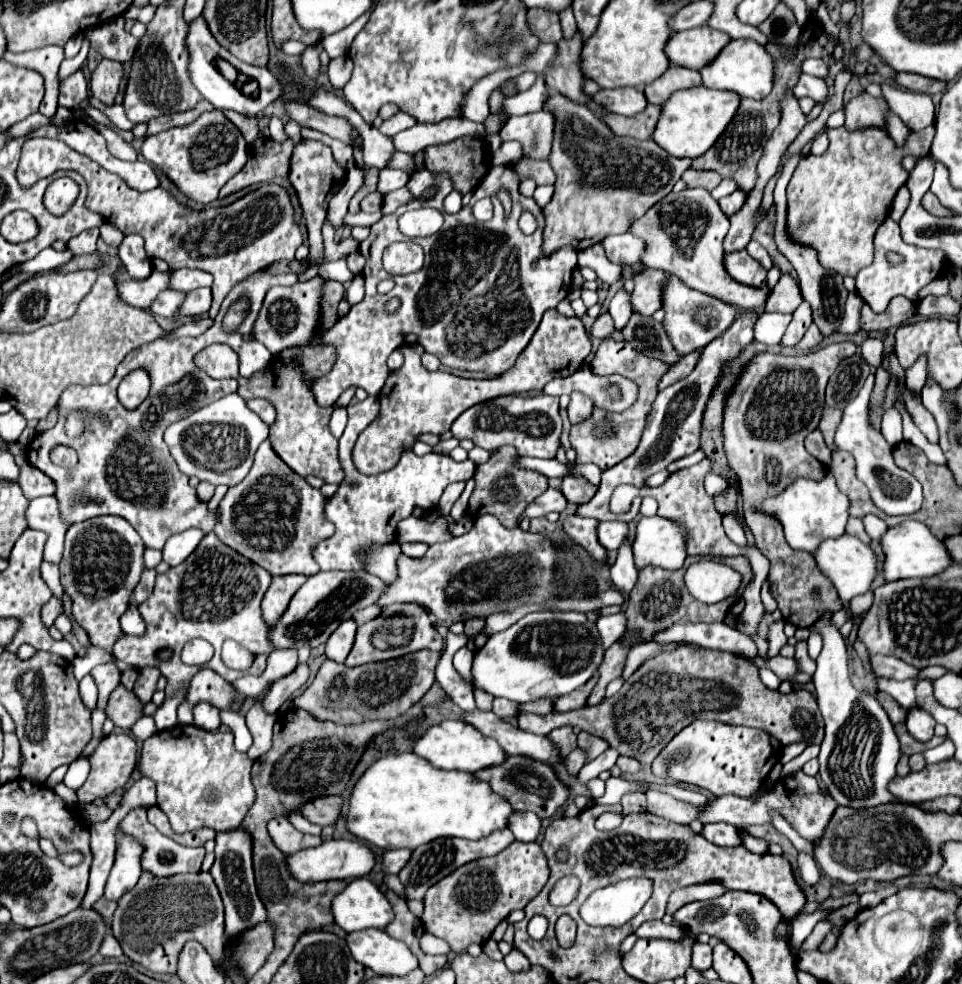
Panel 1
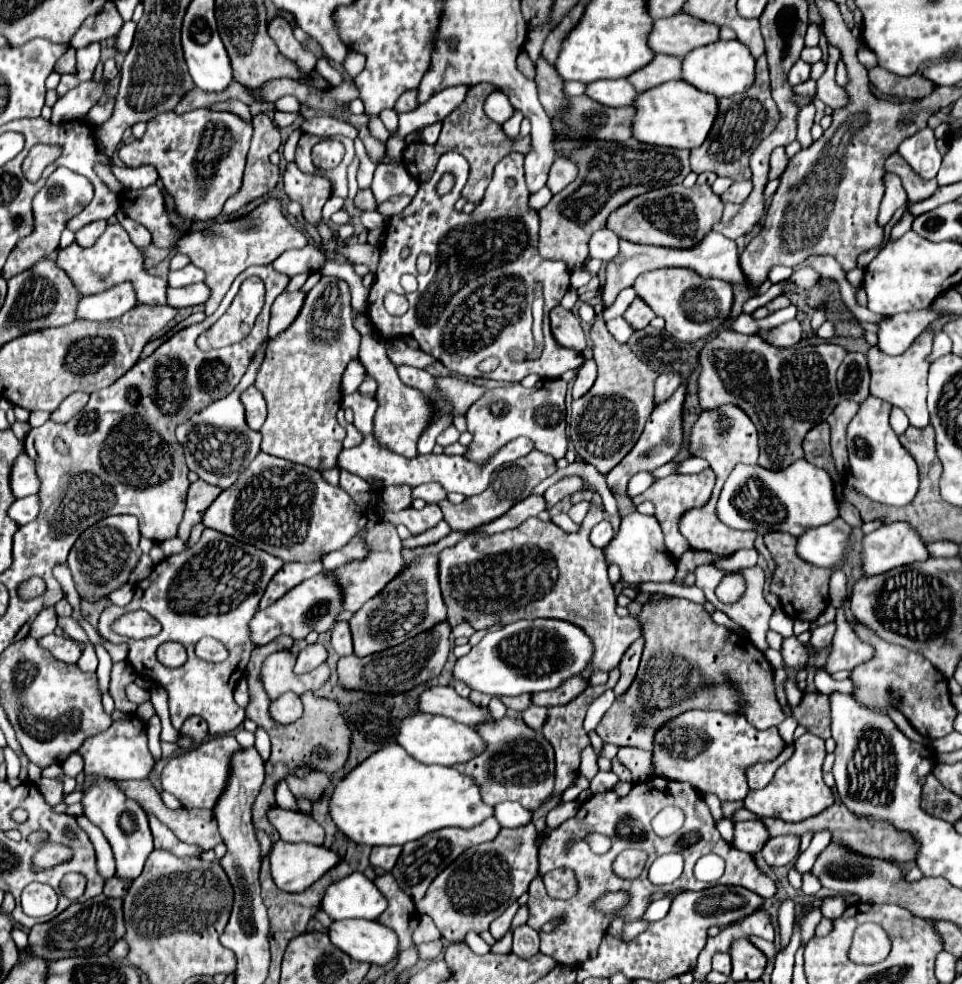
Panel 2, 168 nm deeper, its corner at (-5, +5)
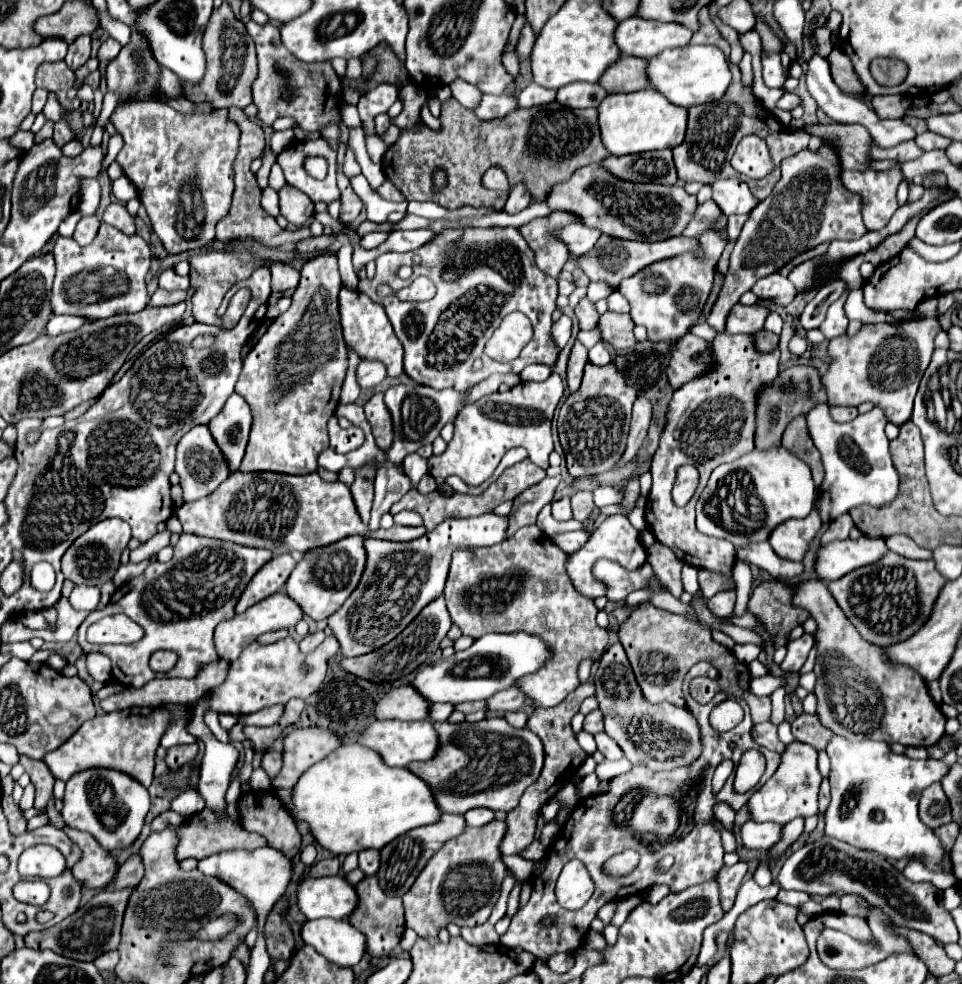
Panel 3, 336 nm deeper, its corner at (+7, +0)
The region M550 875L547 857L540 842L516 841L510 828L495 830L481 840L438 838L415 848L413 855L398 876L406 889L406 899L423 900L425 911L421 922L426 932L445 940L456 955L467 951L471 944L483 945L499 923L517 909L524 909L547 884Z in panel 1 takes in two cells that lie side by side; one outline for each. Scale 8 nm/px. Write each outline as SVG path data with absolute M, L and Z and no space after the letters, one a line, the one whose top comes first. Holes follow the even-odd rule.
M510 828L495 830L491 835L484 836L481 840L471 841L463 838L438 838L428 844L422 844L415 848L413 855L398 876L406 889L406 899L421 900L425 897L427 890L437 884L439 880L452 874L455 870L463 867L468 862L479 860L490 856L497 856L507 846L516 842L516 838Z
M516 841L497 856L473 860L439 880L422 899L425 911L421 922L426 932L445 940L456 955L471 944L483 945L499 923L517 909L524 909L547 884L550 875L547 857L540 842Z

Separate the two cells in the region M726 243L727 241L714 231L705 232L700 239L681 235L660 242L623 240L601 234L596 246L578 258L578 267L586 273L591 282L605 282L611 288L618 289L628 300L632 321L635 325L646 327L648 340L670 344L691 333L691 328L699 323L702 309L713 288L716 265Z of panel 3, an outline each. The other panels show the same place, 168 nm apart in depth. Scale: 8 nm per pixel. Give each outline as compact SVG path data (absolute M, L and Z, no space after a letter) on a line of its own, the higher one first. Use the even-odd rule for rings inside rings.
M714 231L705 232L699 241L703 249L702 258L694 257L692 253L684 253L661 260L649 264L618 285L618 292L628 300L632 321L635 325L646 327L647 339L651 342L670 344L691 333L691 328L699 323L702 309L713 288L716 265L727 243Z
M601 234L596 246L590 252L584 253L584 256L578 258L578 267L586 273L591 282L605 282L611 288L617 289L622 280L631 278L636 272L648 267L649 264L661 262L661 260L680 256L684 253L692 253L694 257L702 258L703 249L699 239L681 235L671 238L671 240L647 242L623 240Z

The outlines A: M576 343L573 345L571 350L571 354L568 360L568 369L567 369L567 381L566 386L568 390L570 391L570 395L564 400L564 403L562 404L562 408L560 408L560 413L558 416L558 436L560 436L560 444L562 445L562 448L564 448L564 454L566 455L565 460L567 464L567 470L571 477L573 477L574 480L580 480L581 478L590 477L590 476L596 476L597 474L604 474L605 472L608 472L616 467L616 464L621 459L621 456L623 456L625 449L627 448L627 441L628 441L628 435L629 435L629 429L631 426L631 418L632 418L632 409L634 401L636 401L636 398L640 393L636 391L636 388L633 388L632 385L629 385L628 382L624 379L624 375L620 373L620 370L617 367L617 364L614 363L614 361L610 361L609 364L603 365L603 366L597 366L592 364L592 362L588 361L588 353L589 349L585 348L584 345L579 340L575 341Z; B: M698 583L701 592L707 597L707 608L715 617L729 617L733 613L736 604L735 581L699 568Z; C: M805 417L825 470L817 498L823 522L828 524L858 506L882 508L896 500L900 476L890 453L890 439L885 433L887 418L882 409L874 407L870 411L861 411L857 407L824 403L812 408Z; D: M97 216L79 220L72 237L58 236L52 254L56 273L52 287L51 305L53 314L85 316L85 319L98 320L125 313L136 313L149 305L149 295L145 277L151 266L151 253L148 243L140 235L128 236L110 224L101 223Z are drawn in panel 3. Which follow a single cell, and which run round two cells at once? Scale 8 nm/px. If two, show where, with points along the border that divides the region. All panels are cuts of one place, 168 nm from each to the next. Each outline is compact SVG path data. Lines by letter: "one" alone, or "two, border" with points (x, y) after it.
A: two, border (587, 360), (577, 389), (570, 393)
B: two, border (734, 587), (720, 589), (707, 597)
C: two, border (829, 406), (828, 414), (839, 422), (847, 422), (861, 411)
D: two, border (101, 223), (92, 241), (85, 245), (80, 246), (70, 237)

